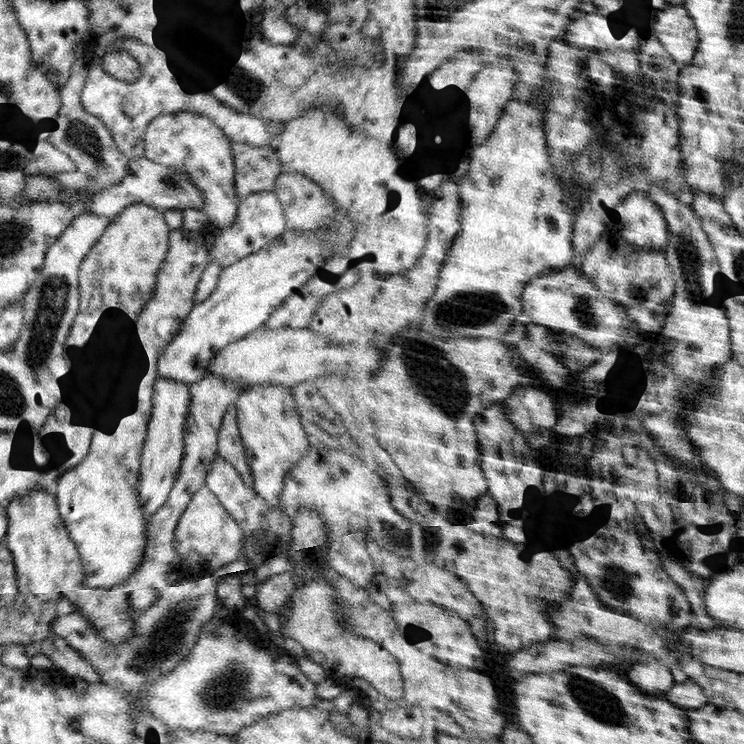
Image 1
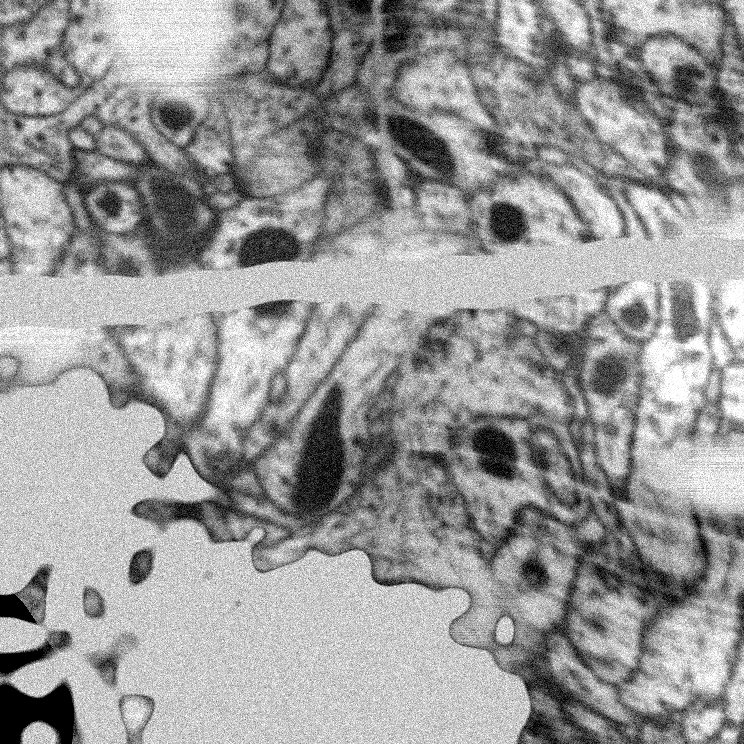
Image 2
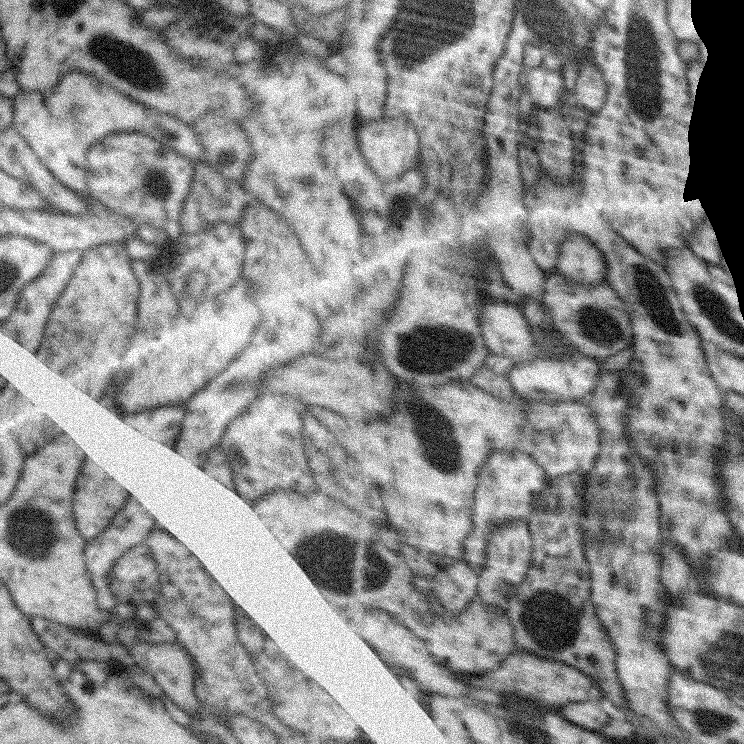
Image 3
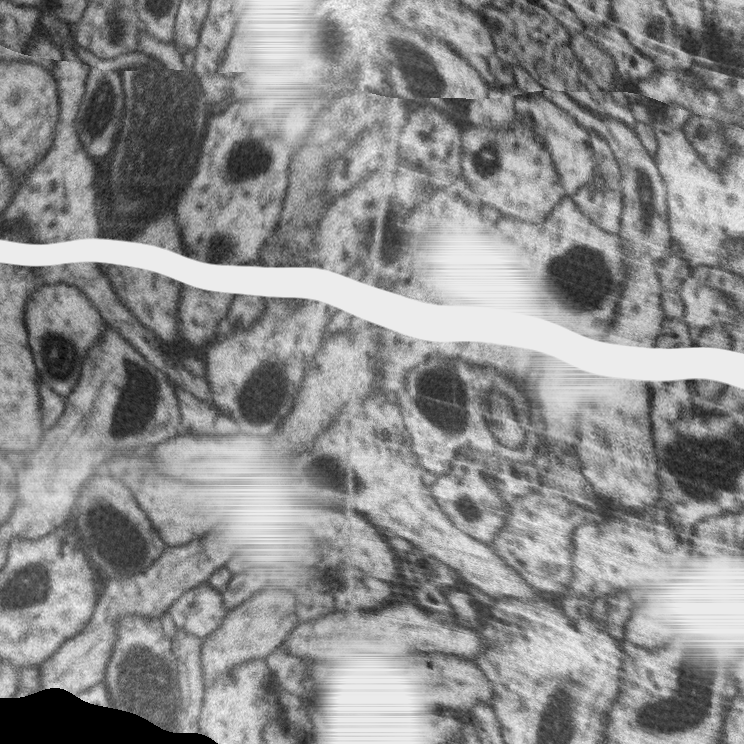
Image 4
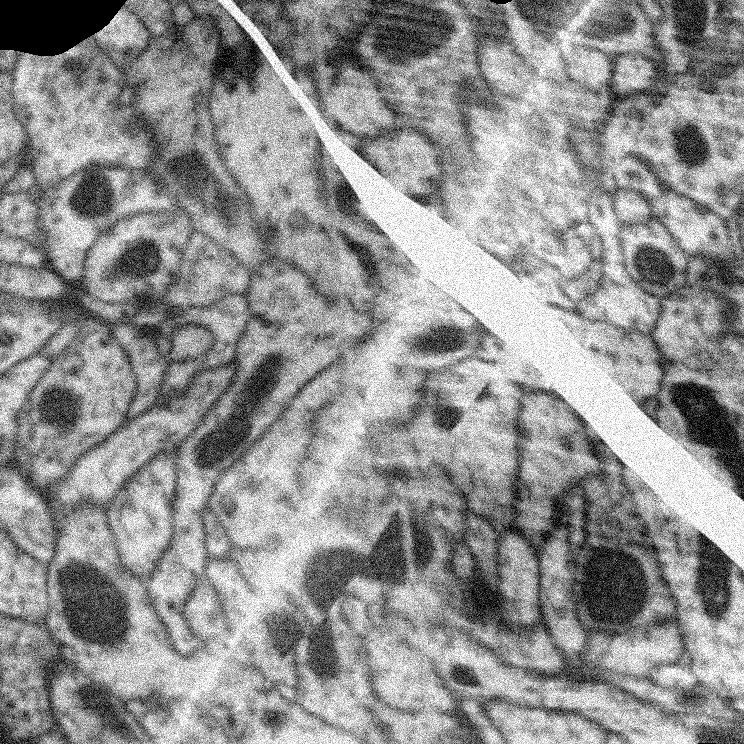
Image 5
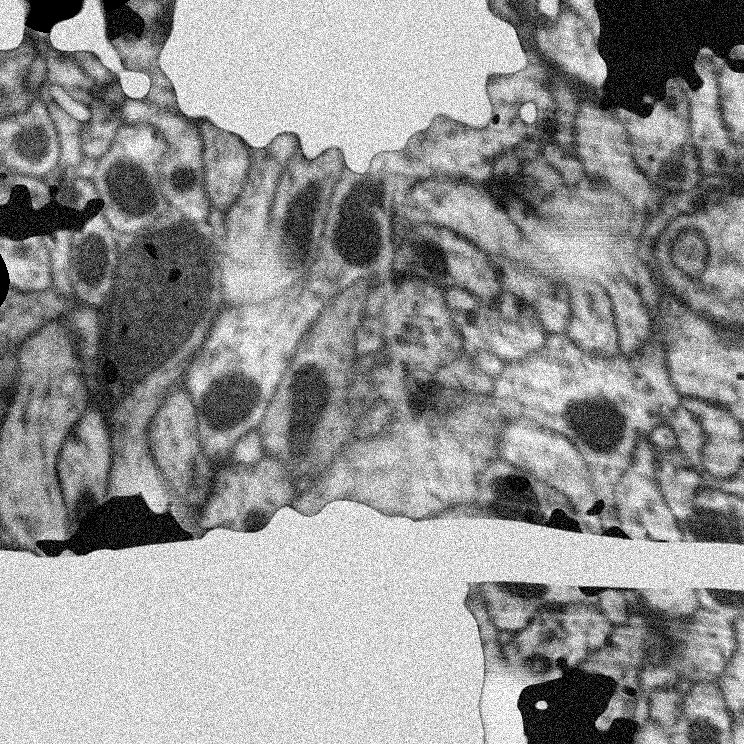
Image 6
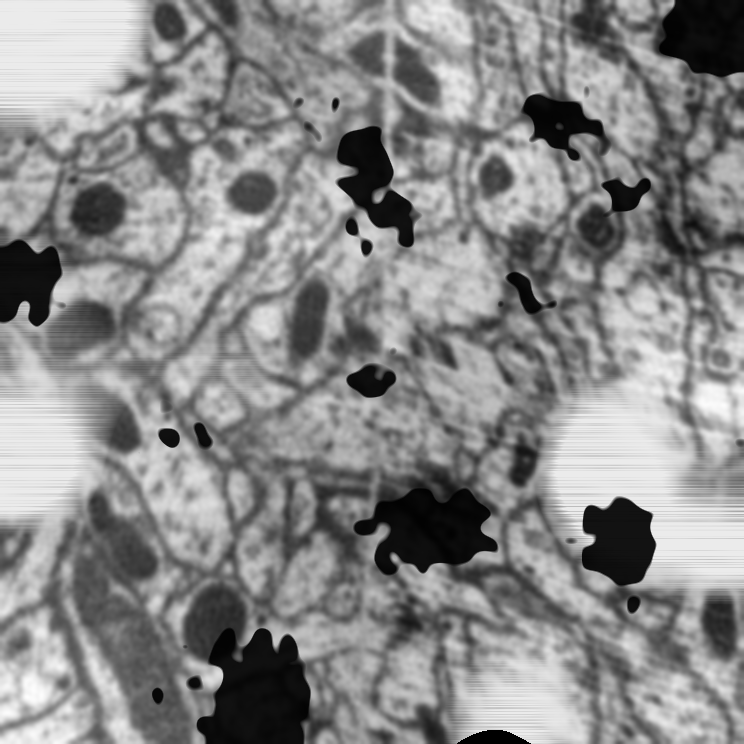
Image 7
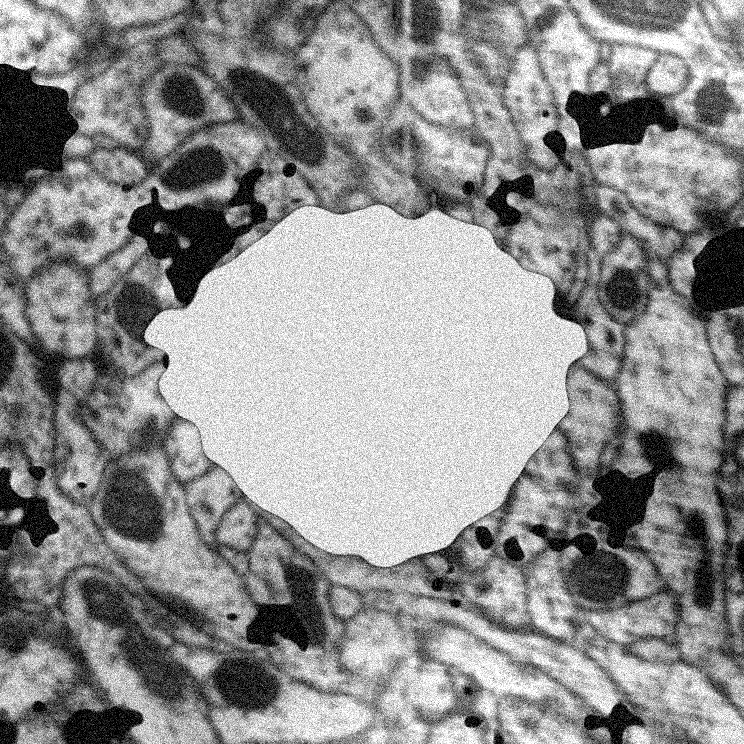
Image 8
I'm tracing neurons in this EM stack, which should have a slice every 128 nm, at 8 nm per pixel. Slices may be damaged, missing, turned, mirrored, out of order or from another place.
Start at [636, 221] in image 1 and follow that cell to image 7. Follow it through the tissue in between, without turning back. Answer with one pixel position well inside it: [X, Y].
[580, 175]

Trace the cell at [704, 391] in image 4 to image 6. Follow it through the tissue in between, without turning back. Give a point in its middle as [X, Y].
[723, 458]

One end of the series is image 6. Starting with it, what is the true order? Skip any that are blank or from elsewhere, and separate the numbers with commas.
6, 4, 2, 7, 8, 5, 3, 1

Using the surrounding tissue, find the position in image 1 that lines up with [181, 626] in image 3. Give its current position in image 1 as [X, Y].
[296, 570]

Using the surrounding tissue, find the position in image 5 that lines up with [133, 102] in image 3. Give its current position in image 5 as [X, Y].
[140, 173]

